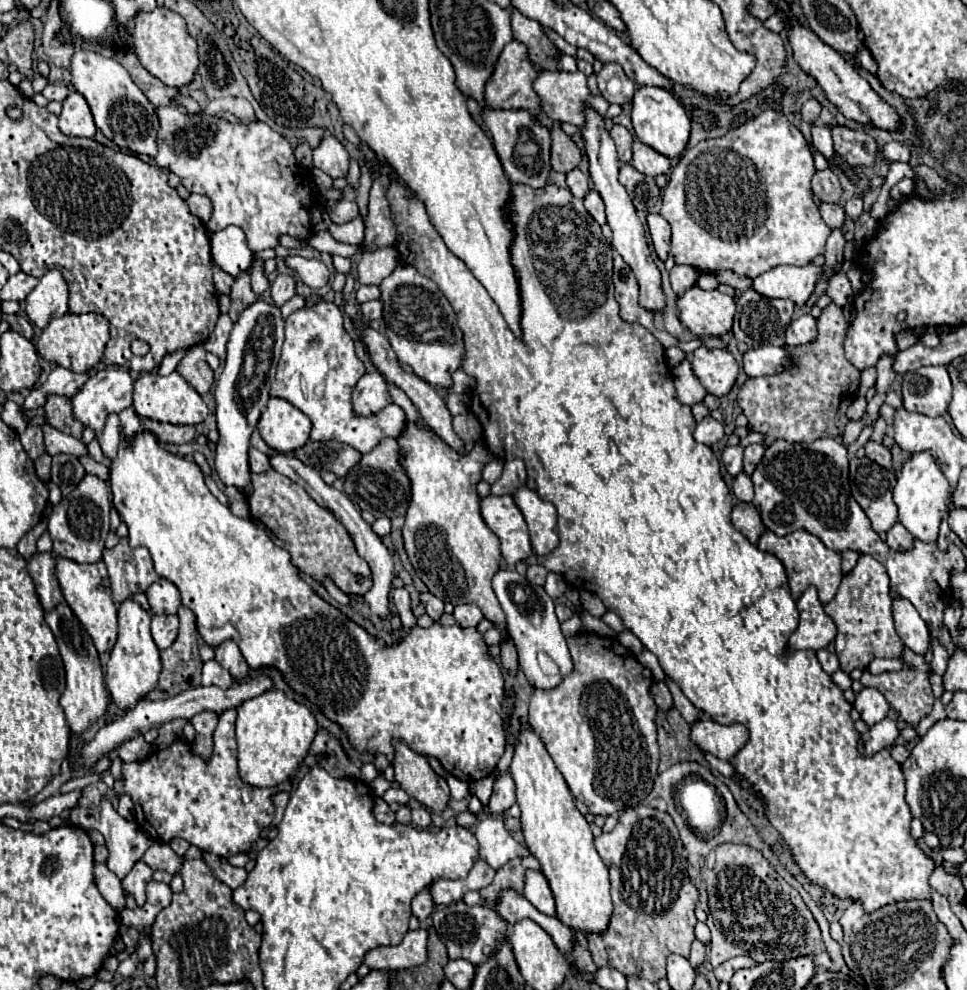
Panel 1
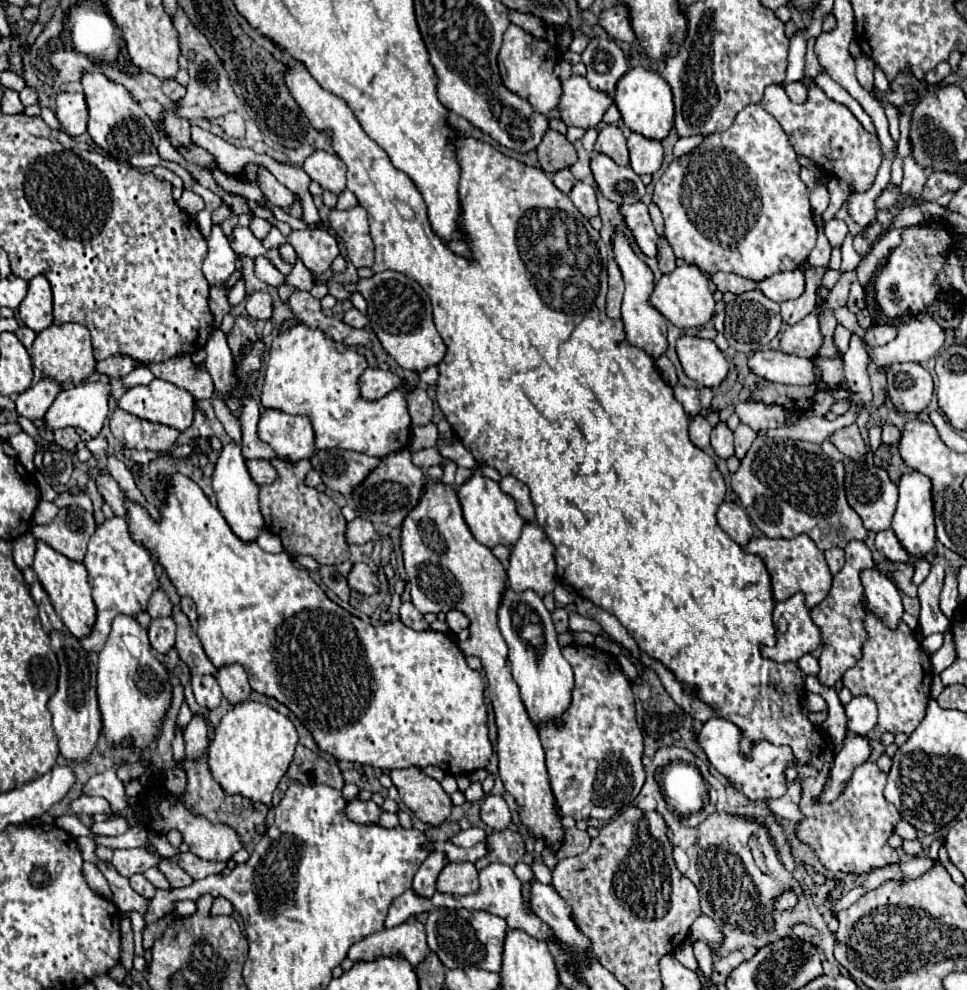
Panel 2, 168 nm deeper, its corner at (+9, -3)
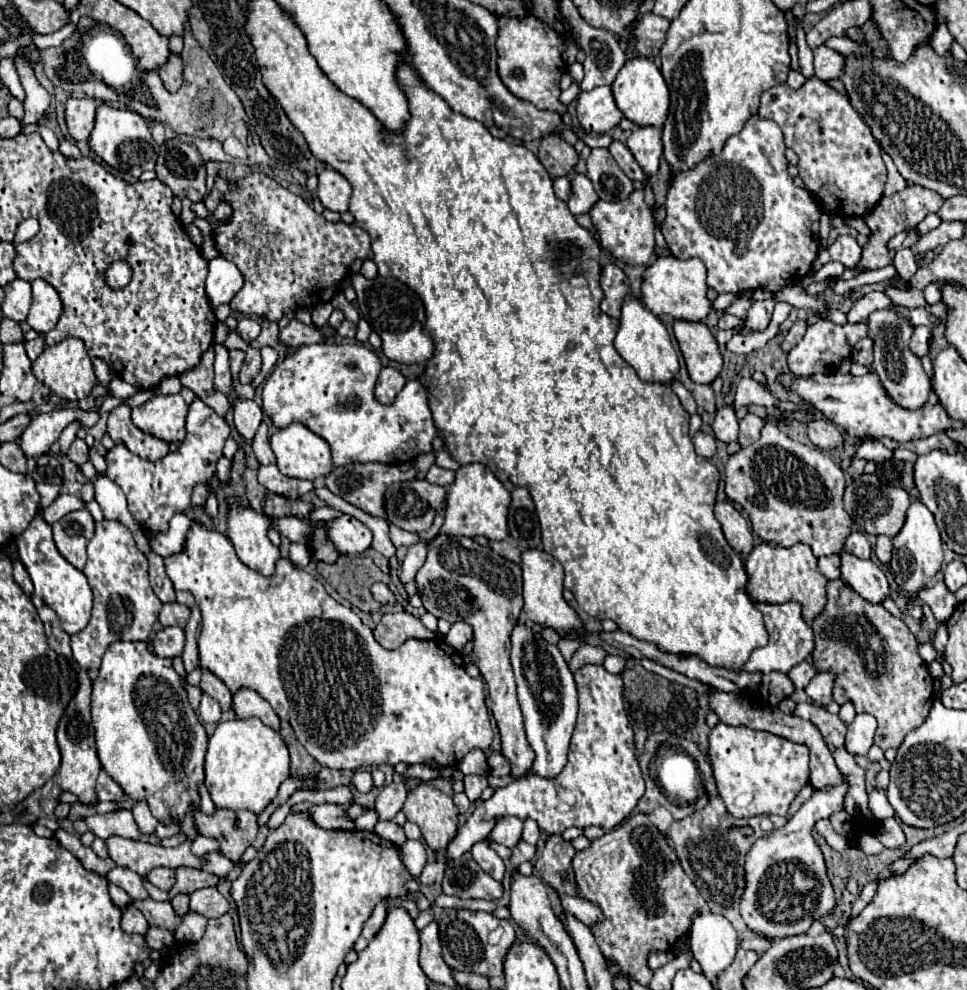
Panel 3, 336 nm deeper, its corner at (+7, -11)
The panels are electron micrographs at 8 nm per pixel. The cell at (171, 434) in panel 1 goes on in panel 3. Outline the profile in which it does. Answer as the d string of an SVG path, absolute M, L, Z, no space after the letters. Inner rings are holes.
M124 404L111 410L107 422L107 434L115 444L125 444L127 450L143 460L161 460L169 454L169 444L151 434L145 434L131 422L131 408Z

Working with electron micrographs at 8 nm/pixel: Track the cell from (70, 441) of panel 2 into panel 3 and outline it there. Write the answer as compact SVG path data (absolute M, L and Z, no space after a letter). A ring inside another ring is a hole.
M75 440L71 446L69 446L69 450L67 450L67 458L71 460L71 462L75 462L77 466L81 466L83 462L87 462L89 460L89 448L87 448L87 444L85 444L85 440Z

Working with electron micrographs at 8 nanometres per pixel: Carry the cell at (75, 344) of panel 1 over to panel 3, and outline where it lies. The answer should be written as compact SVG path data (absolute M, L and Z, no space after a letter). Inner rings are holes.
M65 338L53 346L45 346L41 356L33 364L33 374L37 380L49 386L51 392L55 392L59 398L71 400L71 402L85 398L97 382L93 372L93 362L79 338Z

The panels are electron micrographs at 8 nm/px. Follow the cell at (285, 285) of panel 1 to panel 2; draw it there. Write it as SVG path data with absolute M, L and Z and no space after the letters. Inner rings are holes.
M255 292L247 298L247 314L253 320L269 320L273 314L273 302L267 292Z

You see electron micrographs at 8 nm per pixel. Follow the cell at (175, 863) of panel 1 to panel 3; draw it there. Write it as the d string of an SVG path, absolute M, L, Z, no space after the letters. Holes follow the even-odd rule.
M179 868L175 874L177 874L177 882L168 892L171 898L177 896L177 894L193 894L195 890L209 888L209 886L215 886L219 882L217 876L195 870L195 868Z

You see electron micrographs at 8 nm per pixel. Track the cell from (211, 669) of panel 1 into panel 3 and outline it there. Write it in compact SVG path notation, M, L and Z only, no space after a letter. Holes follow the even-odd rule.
M209 694L201 696L201 704L199 704L199 718L203 722L219 722L221 718L221 706L217 700L213 700Z

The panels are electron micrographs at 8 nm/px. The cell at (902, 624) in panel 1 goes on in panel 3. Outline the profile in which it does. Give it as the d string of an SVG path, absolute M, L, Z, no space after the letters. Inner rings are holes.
M845 550L841 554L841 578L871 604L883 604L889 598L887 576L871 560L851 558Z

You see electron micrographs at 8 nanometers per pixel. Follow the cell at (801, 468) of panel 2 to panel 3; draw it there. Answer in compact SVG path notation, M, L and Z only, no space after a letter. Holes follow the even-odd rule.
M765 424L761 430L761 438L747 450L741 448L735 456L729 456L725 468L725 494L729 500L735 500L743 506L753 524L753 532L761 540L783 548L791 548L803 542L813 548L813 554L817 558L841 554L845 540L853 532L851 530L853 520L843 508L843 490L845 490L843 470L821 450L791 440L787 434L779 430L777 424Z

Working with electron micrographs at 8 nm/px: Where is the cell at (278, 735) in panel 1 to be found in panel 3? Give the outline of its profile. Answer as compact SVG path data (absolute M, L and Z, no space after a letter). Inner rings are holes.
M235 718L231 722L221 722L209 738L205 754L205 784L215 806L229 810L245 808L261 814L277 796L285 778L289 778L289 748L283 742L283 736L271 726L265 726L259 718Z

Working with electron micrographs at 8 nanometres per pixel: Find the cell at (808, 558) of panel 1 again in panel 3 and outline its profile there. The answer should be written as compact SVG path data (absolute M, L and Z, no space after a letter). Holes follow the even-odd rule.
M759 544L745 558L745 570L749 574L749 594L755 602L783 604L795 600L803 606L803 620L807 624L811 624L825 608L829 580L819 572L817 558L807 544L795 544L791 548Z

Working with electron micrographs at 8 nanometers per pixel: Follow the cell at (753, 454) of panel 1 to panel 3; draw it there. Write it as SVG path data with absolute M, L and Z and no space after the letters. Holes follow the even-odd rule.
M747 412L747 416L741 420L741 426L739 426L739 444L741 444L741 448L747 448L753 442L757 442L759 432L761 432L763 426L765 426L763 418Z

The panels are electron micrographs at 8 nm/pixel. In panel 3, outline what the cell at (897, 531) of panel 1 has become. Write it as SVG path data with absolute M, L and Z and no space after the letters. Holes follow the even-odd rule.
M877 536L875 554L883 564L889 564L889 560L891 560L891 538L889 536Z

